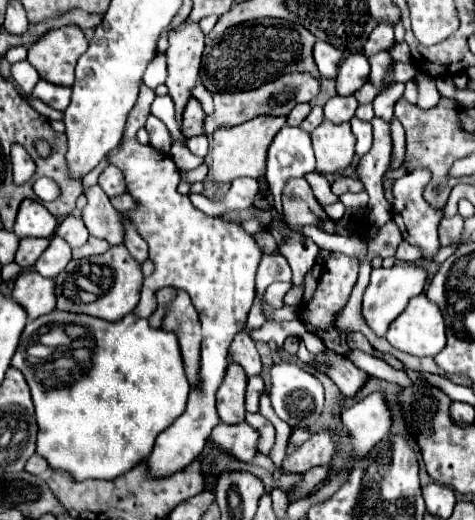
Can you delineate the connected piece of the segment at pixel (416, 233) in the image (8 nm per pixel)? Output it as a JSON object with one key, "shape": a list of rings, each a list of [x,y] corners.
{"shape":[[[416,169],[414,173],[406,173],[404,177],[396,179],[392,183],[392,195],[394,195],[394,221],[402,231],[404,241],[408,241],[410,245],[418,245],[422,251],[422,261],[432,261],[434,255],[440,249],[440,241],[438,241],[438,223],[442,219],[442,211],[432,209],[424,197],[422,191],[426,187],[426,183],[430,181],[430,171],[428,169]]]}

